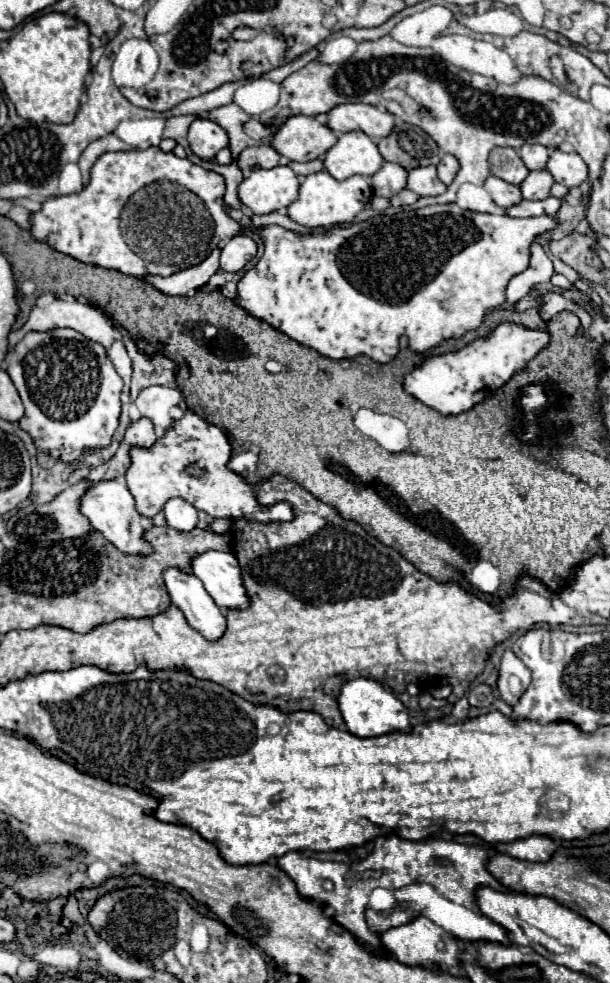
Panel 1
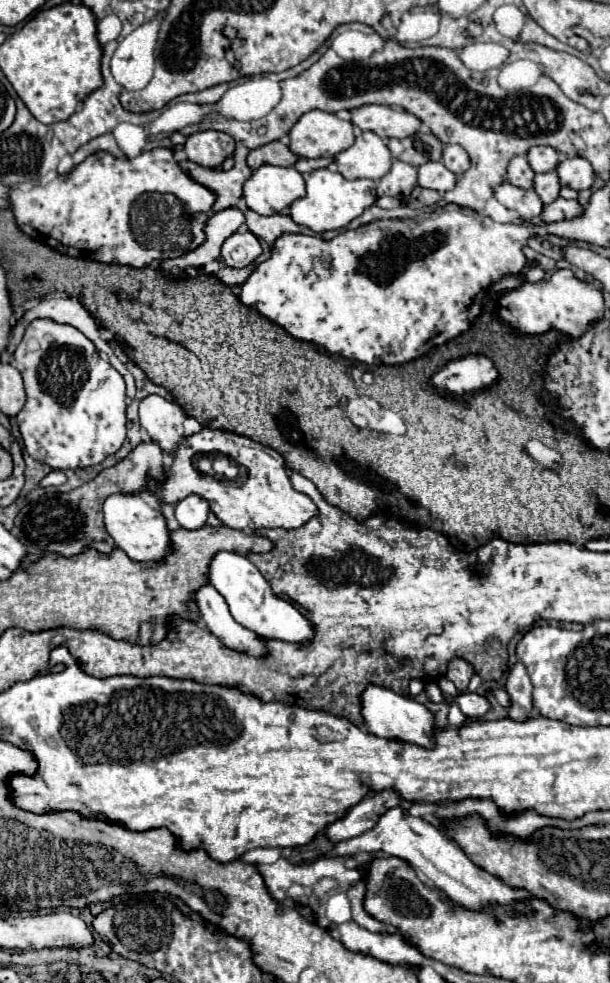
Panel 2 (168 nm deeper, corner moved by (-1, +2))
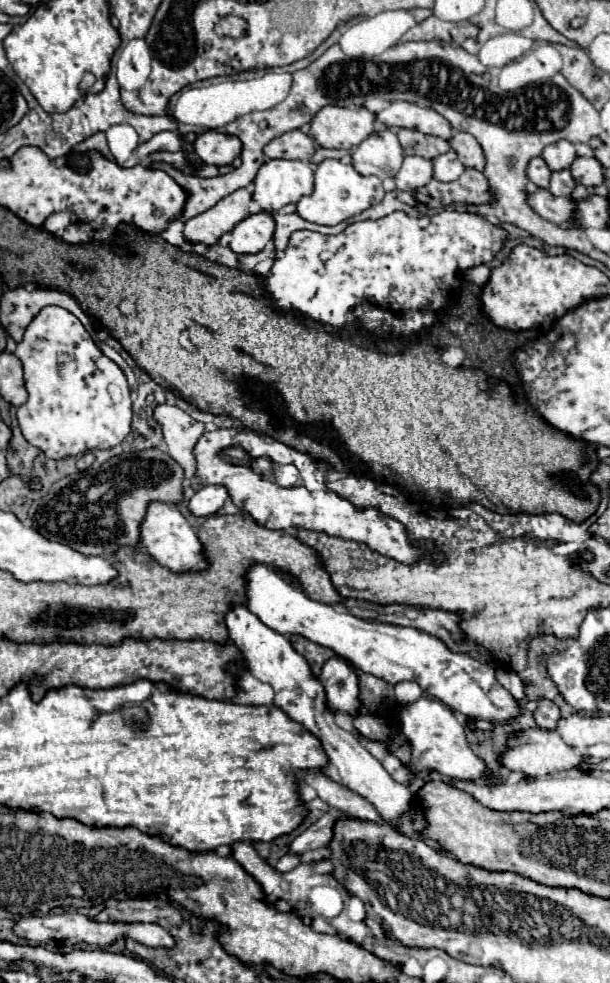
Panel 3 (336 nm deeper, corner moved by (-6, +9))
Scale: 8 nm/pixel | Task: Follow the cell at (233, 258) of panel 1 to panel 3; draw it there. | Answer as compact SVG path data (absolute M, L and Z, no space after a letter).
M260 211L256 215L242 219L232 229L230 249L242 255L256 255L266 247L272 235L274 235L274 219L270 213Z

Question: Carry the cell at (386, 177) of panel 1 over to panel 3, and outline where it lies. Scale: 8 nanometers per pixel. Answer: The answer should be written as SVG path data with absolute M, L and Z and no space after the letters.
M404 157L404 163L394 179L398 191L412 193L418 187L424 187L432 179L432 161L418 159L418 157Z

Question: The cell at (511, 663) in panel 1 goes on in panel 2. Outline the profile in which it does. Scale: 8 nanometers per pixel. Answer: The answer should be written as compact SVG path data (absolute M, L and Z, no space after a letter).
M517 662L507 676L507 684L505 690L511 696L511 708L507 710L511 720L517 722L525 722L531 718L533 712L533 684L529 680L529 674L525 670L525 666L521 666L521 662Z

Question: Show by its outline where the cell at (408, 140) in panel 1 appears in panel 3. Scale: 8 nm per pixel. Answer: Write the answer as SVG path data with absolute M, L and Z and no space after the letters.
M400 129L398 139L404 149L404 155L418 155L424 159L436 159L438 155L450 151L450 143L446 139L424 135L420 131Z

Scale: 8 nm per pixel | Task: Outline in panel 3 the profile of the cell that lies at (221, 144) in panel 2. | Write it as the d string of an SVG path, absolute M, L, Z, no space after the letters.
M204 131L194 141L196 155L208 165L230 165L242 151L242 141L236 135L220 131Z

